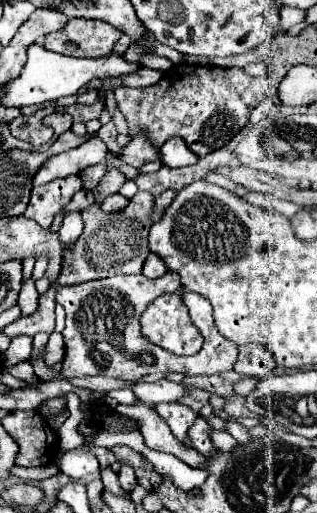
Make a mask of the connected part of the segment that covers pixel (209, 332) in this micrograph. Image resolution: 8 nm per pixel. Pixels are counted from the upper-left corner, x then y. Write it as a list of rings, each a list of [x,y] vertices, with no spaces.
[[[167,272],[163,278],[151,280],[137,276],[111,276],[103,280],[93,280],[75,286],[59,286],[55,294],[55,302],[65,308],[65,358],[63,358],[63,374],[67,378],[85,378],[85,376],[109,376],[119,380],[139,380],[151,372],[181,372],[187,376],[199,374],[219,374],[225,370],[233,370],[237,362],[237,346],[223,338],[213,324],[211,304],[191,292],[183,292],[183,302],[189,310],[189,316],[197,330],[205,336],[203,348],[193,356],[175,356],[159,350],[159,346],[151,346],[143,336],[139,336],[139,314],[147,304],[151,304],[157,296],[171,294],[179,290],[179,274]]]

